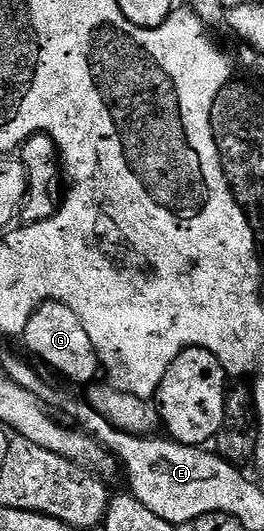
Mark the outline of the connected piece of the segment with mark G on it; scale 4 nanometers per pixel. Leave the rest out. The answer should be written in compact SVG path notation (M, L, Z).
M46 302L28 320L28 328L20 335L21 341L26 341L26 346L46 366L51 366L58 374L63 374L70 382L84 382L90 384L100 374L98 353L92 348L92 340L84 324L80 324L80 316L72 312L72 308L59 302Z

